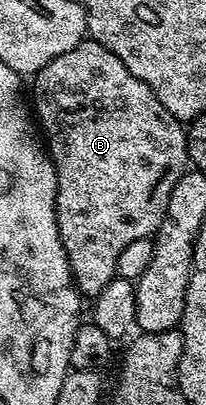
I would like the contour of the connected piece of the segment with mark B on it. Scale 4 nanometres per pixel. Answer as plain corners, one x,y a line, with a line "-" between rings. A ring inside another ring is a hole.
84,38
73,50
65,50
65,54
53,58
53,62
49,62
40,72
34,73
33,80
35,80
33,112
37,117
38,127
45,137
45,148
55,163
55,173
57,174
55,221
59,227
59,237
71,267
71,279
74,287
82,295
84,292
88,298
94,298
101,294
101,290
105,290
105,286
109,286
111,280
116,279
117,258
121,258
121,250
125,250
125,246
129,246
129,242
137,242
137,238
151,238
158,232
160,222
167,215
173,186
177,186
177,182
189,168
187,134
181,121
173,114
169,114
169,110
165,110
165,106
161,106
161,98
157,98
157,94
153,94
153,90
149,90
149,86
145,86
145,82
141,82
141,78
137,78
137,74
133,74
129,70
129,66
125,66
125,62
121,62
121,58
117,58
117,54
113,54
113,50
101,46
93,39

